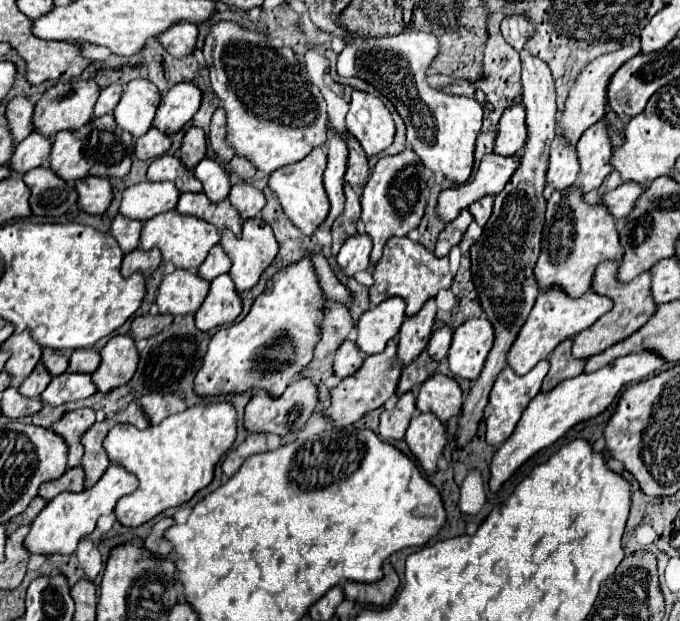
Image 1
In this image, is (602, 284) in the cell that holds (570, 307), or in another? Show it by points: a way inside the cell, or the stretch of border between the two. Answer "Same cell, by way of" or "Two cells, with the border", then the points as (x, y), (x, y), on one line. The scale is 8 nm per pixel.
Two cells, with the border (573, 337), (589, 328), (589, 326), (592, 326), (603, 314), (613, 309), (613, 299), (610, 299), (608, 296), (598, 295), (592, 291)

